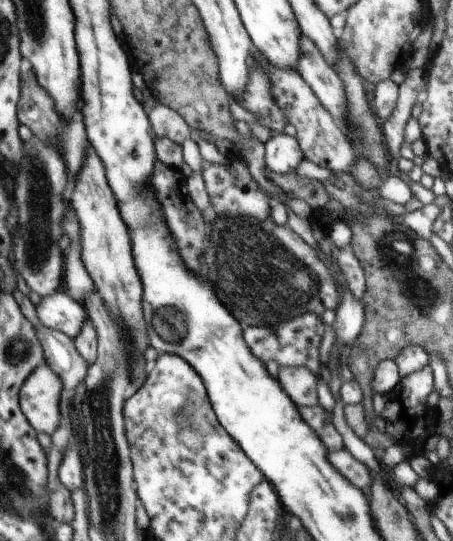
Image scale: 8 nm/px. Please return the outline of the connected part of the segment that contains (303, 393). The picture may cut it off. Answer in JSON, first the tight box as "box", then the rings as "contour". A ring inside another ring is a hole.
{"box":[278,367,318,407],"contour":[[[279,367],[278,382],[298,407],[311,407],[318,403],[316,386],[318,376],[306,367]]]}

